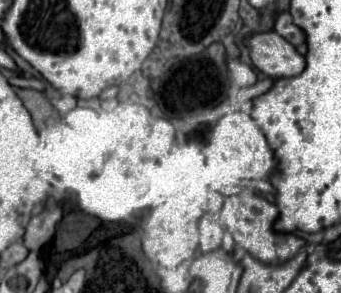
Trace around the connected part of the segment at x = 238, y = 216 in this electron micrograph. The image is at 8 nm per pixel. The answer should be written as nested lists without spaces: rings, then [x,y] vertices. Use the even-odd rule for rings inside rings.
[[[239,193],[225,199],[223,209],[219,213],[219,221],[225,225],[225,229],[233,235],[235,243],[243,247],[247,253],[257,257],[263,263],[283,263],[289,257],[293,257],[299,247],[305,245],[303,239],[295,235],[281,235],[273,231],[273,221],[277,219],[277,207],[269,203],[265,197],[259,197],[255,193]]]

